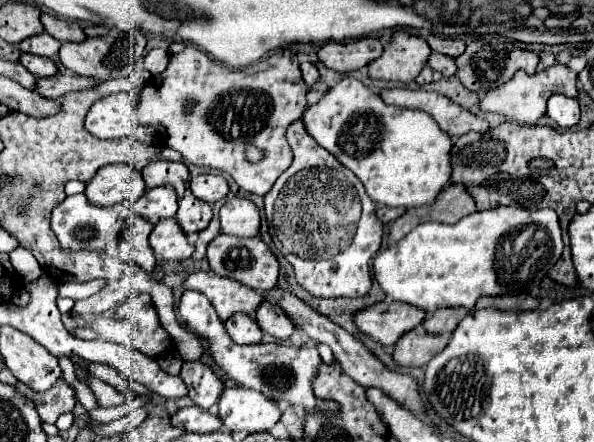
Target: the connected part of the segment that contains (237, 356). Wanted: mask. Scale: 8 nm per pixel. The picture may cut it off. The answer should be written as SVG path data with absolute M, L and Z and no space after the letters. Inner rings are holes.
M186 290L178 304L180 320L182 324L198 334L202 340L206 340L214 362L238 384L246 388L254 388L262 392L264 396L276 400L280 406L296 406L300 410L312 410L314 406L320 406L324 414L336 414L338 404L336 402L322 402L314 398L312 394L312 378L316 378L318 368L322 364L322 358L314 346L302 346L302 348L290 348L284 344L250 344L250 346L238 346L228 338L228 332L224 330L222 320L218 318L212 302L194 290Z

